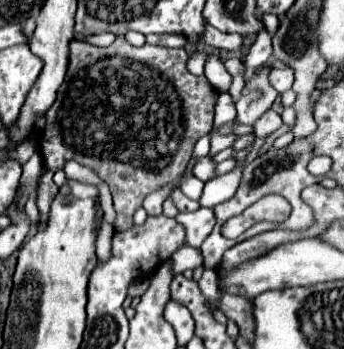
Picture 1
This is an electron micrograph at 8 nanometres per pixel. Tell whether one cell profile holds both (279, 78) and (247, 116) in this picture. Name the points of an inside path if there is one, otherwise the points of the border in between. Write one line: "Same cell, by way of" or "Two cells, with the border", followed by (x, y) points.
Two cells, with the border (271, 68), (271, 71), (269, 72), (269, 82), (270, 85), (272, 85), (272, 87), (274, 87), (274, 89), (276, 89), (276, 91), (279, 94)

